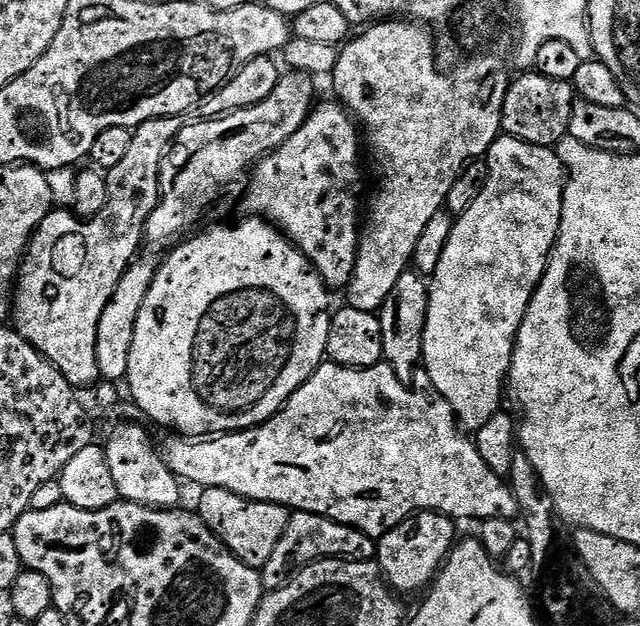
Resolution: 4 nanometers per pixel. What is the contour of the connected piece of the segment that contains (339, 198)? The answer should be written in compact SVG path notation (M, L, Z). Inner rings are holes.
M320 101L305 124L301 124L285 144L255 163L249 174L251 183L247 186L243 206L248 215L266 216L278 226L311 261L311 266L328 287L346 288L355 275L361 237L361 130L356 119L338 101L330 101Z

